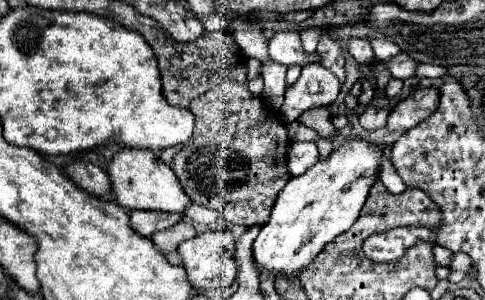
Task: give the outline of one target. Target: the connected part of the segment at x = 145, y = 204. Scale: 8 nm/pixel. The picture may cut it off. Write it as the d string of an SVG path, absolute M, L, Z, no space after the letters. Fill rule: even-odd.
M137 148L119 150L113 162L109 164L109 178L113 184L115 202L125 210L157 210L167 214L179 214L181 218L185 218L185 210L191 204L173 170L167 164L163 164L159 156L153 154L151 150Z

